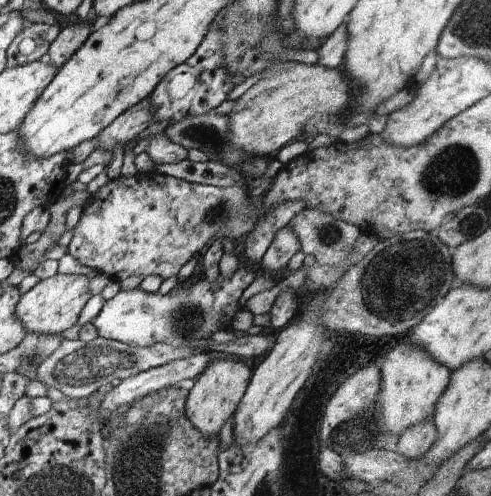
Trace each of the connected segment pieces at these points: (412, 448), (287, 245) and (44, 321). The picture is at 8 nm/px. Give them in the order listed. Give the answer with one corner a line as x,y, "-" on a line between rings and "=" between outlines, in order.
426,419
409,426
399,437
397,453
407,460
416,460
433,445
437,439
437,428
432,420
=
286,225
276,233
260,261
259,268
264,270
266,275
272,277
279,270
285,268
290,258
300,250
301,246
297,236
293,234
291,227
=
57,273
41,280
34,288
22,294
20,302
16,305
17,317
20,317
27,333
37,332
47,335
60,333
77,323
80,312
92,298
88,286
90,286
89,276

